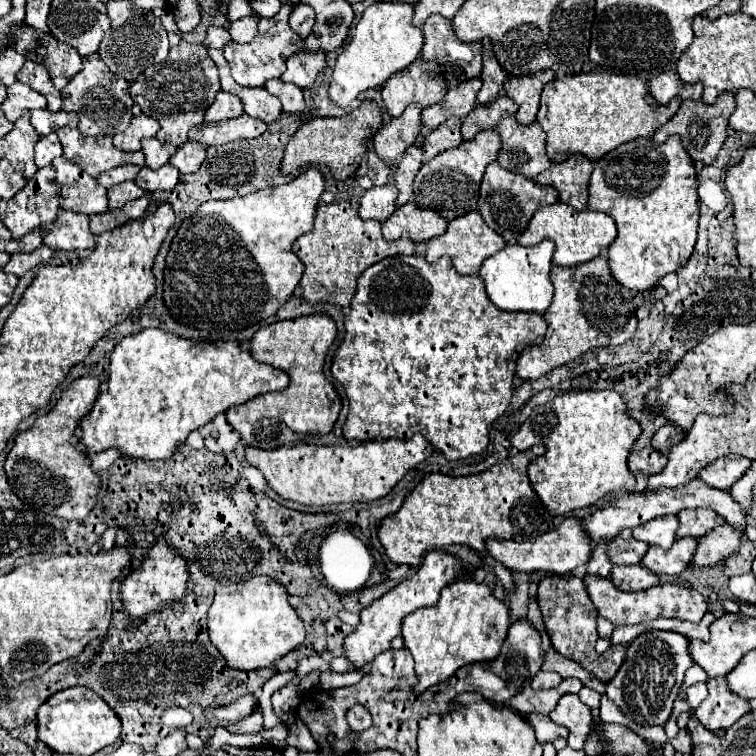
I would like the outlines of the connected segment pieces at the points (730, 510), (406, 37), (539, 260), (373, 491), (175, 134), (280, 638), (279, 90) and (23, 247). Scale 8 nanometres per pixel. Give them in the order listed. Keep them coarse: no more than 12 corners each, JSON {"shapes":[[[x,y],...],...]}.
{"shapes":[[[699,478],[621,494],[583,520],[593,544],[623,528],[707,506],[745,530],[743,508]],[[375,2],[339,54],[329,98],[347,108],[419,56],[407,2]],[[507,244],[479,270],[507,312],[551,306],[555,244]],[[357,446],[247,448],[291,502],[373,502],[435,448]],[[203,44],[173,46],[131,84],[133,102],[181,146],[219,92]],[[269,576],[219,586],[207,630],[229,668],[273,668],[305,640]],[[269,80],[265,88],[283,104],[283,112],[305,108],[303,90],[295,84]],[[39,228],[19,240],[19,252],[33,252],[39,248]]]}

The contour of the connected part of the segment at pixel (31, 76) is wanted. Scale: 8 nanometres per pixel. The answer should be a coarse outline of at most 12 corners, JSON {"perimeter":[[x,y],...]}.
{"perimeter":[[27,60],[17,80],[47,98],[51,112],[61,110],[61,94],[45,66]]}

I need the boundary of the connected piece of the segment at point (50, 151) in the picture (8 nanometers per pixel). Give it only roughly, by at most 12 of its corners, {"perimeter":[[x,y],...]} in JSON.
{"perimeter":[[57,134],[41,136],[35,144],[35,164],[49,166],[63,154]]}

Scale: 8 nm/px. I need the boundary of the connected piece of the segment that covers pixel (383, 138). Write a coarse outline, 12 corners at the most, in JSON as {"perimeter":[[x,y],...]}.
{"perimeter":[[409,104],[373,136],[383,160],[399,158],[419,136],[421,106]]}

